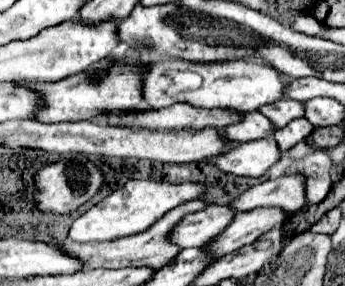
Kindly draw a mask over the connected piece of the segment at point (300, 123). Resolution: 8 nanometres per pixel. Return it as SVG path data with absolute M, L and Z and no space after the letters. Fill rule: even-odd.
M295 119L289 125L285 125L283 129L279 129L275 135L275 141L279 143L281 151L291 149L295 143L305 141L311 135L311 129L315 129L307 119Z

